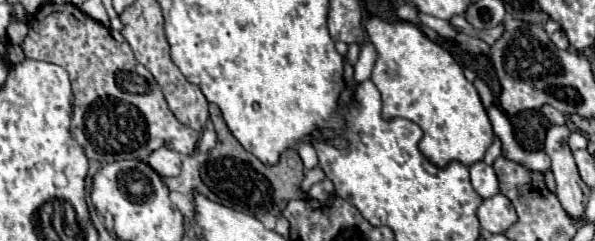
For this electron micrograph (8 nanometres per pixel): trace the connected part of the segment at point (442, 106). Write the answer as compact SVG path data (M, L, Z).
M372 16L366 22L366 32L368 32L372 46L378 52L378 58L372 70L372 82L382 94L382 116L384 118L406 118L406 120L416 122L424 132L420 150L428 160L432 160L438 166L446 166L450 160L458 160L466 166L480 162L494 138L492 124L478 98L476 88L466 80L462 68L450 56L450 52L434 44L430 38L426 38L420 32L420 28L410 22L386 22L386 20Z

